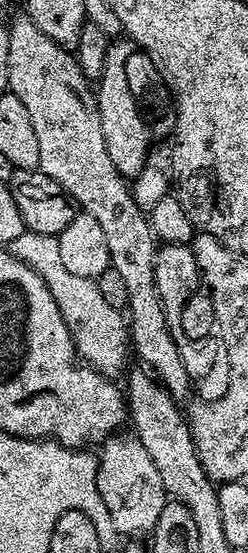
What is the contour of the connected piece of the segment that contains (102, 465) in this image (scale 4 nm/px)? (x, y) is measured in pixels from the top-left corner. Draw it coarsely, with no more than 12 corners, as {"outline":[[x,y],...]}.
{"outline":[[132,433],[100,447],[97,488],[117,531],[152,530],[159,469]]}

